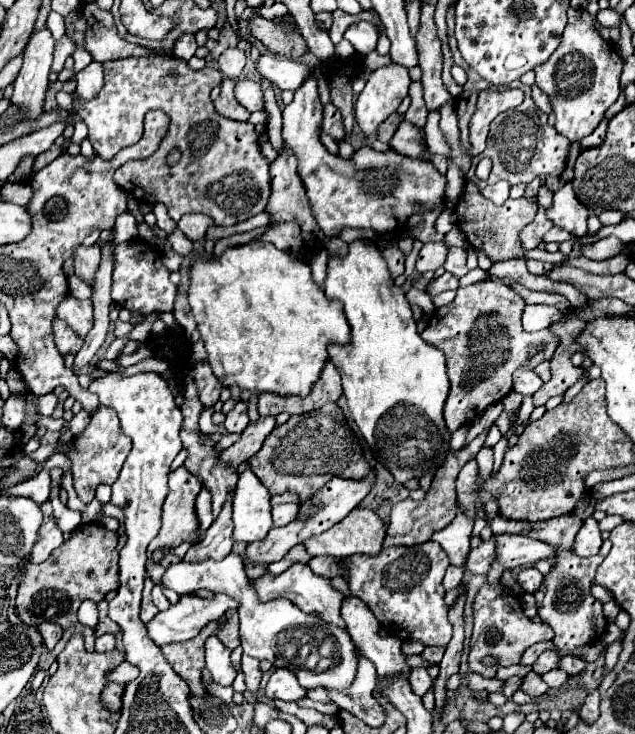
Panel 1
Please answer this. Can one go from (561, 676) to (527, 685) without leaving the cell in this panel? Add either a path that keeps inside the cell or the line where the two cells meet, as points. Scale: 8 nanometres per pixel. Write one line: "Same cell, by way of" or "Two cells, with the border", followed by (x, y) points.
Two cells, with the border (541, 675), (542, 680), (544, 680), (544, 682), (549, 686), (549, 688)

